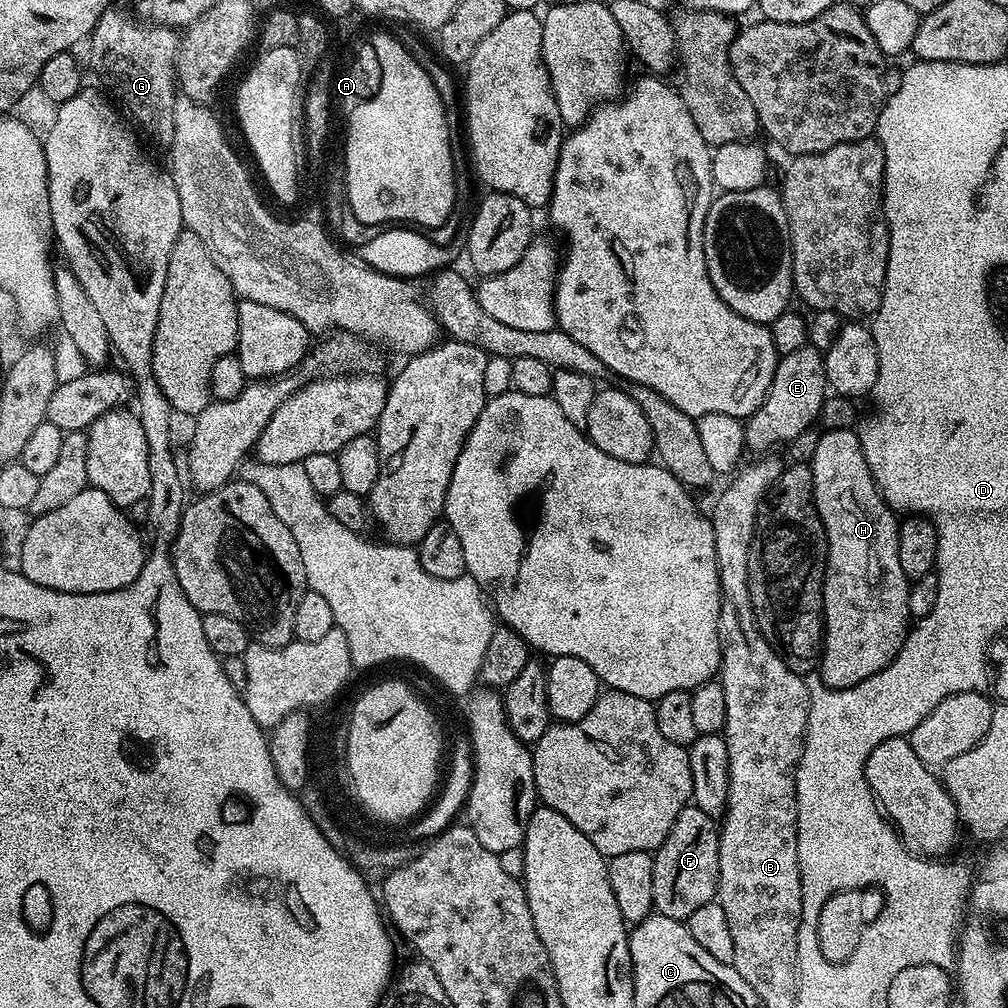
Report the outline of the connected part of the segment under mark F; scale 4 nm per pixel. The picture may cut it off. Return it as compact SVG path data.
M695 806L683 808L670 826L664 844L656 849L654 866L653 909L659 915L675 920L687 921L698 906L706 906L717 899L720 886L720 867L718 866L718 846L720 830L713 817L702 814Z

